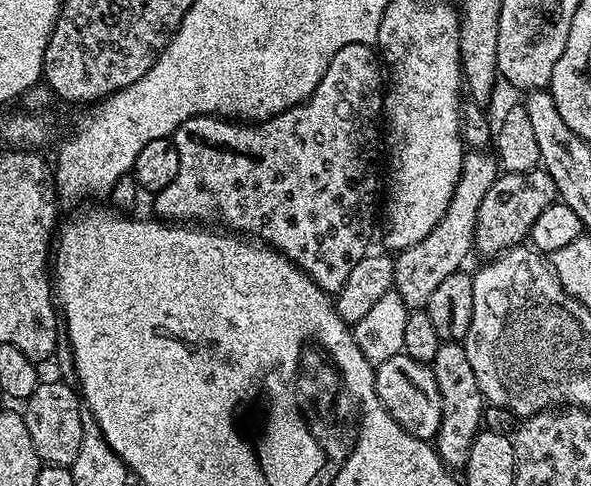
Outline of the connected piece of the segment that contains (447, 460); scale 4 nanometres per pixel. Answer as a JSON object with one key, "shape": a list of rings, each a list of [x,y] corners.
{"shape":[[[441,343],[431,367],[443,406],[441,425],[435,437],[437,455],[440,456],[442,464],[448,464],[453,470],[461,470],[469,460],[469,451],[478,432],[482,431],[481,419],[485,416],[487,401],[479,390],[479,382],[475,382],[475,370],[471,370],[471,361],[467,358],[464,343]]]}

